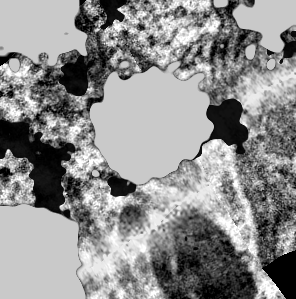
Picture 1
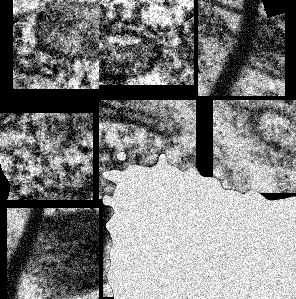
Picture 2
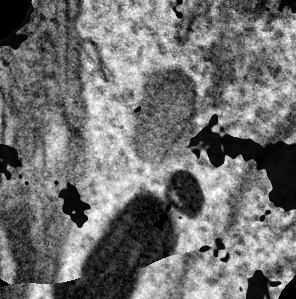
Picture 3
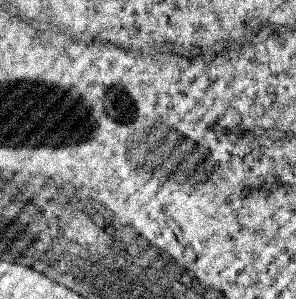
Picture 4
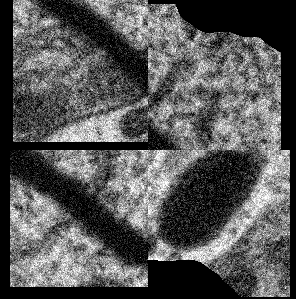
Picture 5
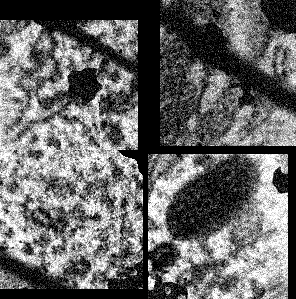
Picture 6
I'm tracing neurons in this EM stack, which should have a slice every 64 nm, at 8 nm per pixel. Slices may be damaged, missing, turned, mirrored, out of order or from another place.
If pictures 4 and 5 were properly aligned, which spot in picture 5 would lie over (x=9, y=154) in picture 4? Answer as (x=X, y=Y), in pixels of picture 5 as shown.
(x=225, y=237)

